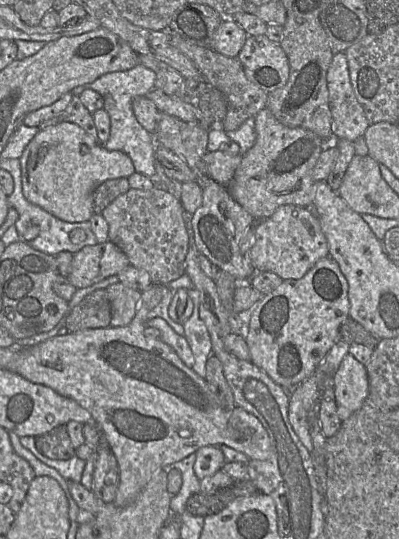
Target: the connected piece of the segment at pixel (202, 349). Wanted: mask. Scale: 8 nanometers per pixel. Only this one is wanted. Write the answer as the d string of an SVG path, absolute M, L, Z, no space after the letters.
M188 289L188 295L193 301L193 312L191 316L183 323L185 338L190 345L194 355L193 370L205 378L206 362L212 354L212 342L204 321L200 318L199 304L200 293L197 289Z

